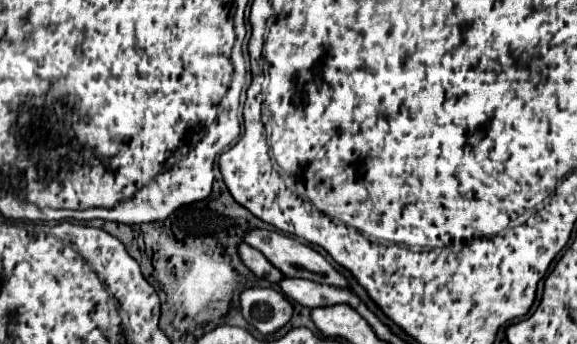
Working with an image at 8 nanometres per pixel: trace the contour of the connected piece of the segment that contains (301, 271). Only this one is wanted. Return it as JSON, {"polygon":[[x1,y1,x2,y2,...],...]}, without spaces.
{"polygon":[[255,229,249,231,245,235,245,243,249,243,251,247,259,249,277,269,281,269,287,277,295,277,295,279,309,279,315,283,323,283,323,285,333,285,333,287,341,287,341,289,351,289,345,275,341,275,319,251,315,251,313,247,295,241,291,237,285,237,277,231,267,231,267,229]]}

